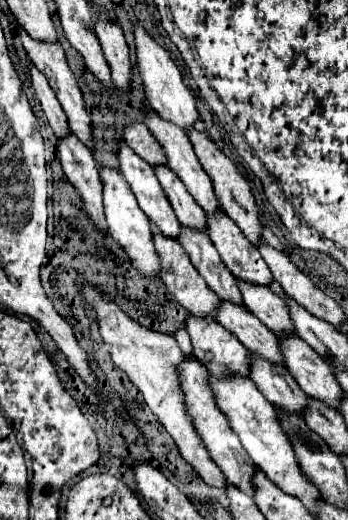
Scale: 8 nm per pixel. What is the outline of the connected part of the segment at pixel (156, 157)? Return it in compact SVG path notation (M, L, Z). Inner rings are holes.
M137 121L137 123L127 125L127 127L125 127L125 133L123 133L123 139L125 139L127 145L129 145L139 157L143 157L149 165L165 163L163 149L161 149L161 145L155 141L155 137L151 135L151 131L147 129L145 123Z

